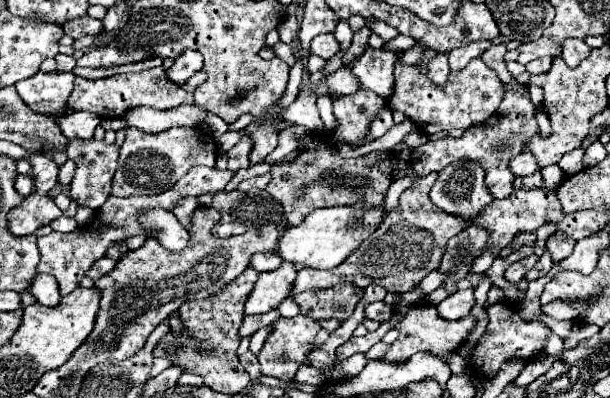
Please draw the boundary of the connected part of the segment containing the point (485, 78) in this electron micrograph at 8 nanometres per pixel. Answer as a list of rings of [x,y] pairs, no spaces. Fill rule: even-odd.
[[[481,58],[471,60],[459,72],[452,72],[448,81],[442,86],[435,86],[417,68],[397,62],[395,88],[389,98],[389,106],[391,110],[399,110],[407,118],[411,118],[426,134],[435,134],[443,130],[448,123],[451,123],[451,126],[447,126],[447,130],[453,130],[453,128],[469,128],[485,122],[503,102],[503,94],[505,94],[505,88],[497,72],[485,66]],[[429,124],[437,124],[437,126],[429,126]]]

